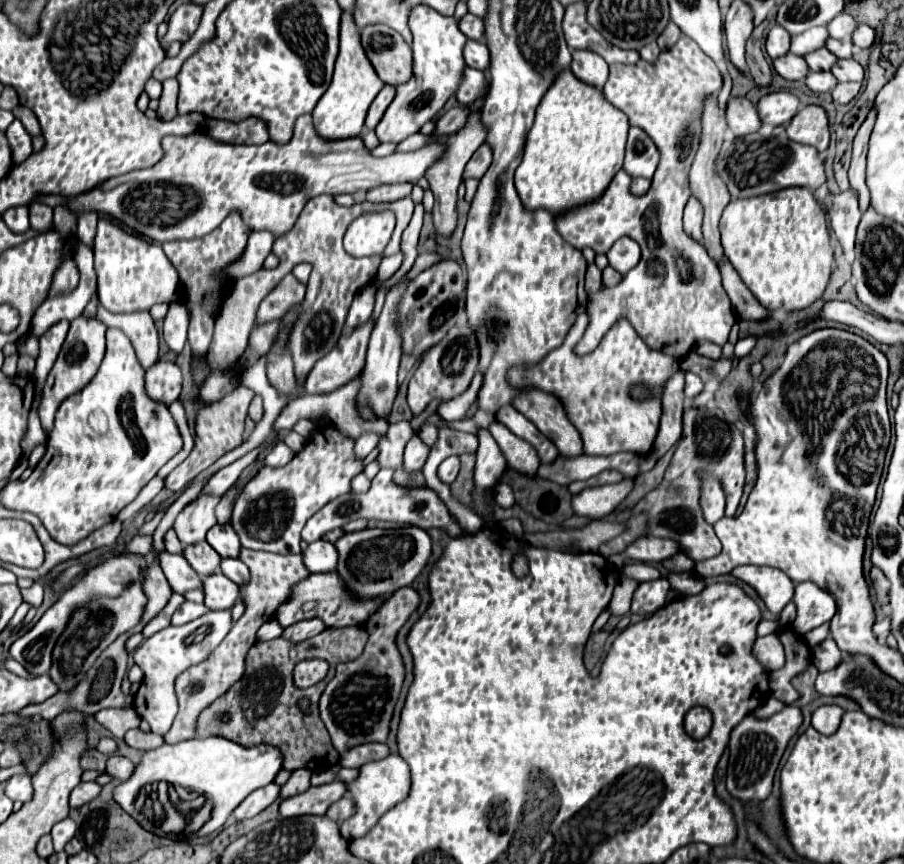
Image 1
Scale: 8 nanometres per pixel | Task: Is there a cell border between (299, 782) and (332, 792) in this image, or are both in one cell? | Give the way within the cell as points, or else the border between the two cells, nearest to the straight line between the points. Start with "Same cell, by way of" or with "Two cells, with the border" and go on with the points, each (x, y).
Two cells, with the border (283, 799), (295, 796), (296, 794), (303, 794), (304, 792), (306, 792), (306, 790), (308, 790), (308, 788), (311, 787)

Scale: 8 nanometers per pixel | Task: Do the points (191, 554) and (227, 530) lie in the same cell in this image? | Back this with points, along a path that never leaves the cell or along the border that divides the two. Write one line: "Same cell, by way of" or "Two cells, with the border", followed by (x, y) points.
Two cells, with the border (206, 540), (208, 541), (208, 544), (210, 544), (211, 549), (214, 549), (215, 553), (218, 553), (219, 557), (222, 557), (223, 559)

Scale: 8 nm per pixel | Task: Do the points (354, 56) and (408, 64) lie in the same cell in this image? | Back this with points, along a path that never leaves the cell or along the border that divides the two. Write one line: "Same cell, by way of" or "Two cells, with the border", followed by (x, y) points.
Two cells, with the border (360, 30), (362, 46), (366, 51), (366, 56), (370, 59), (371, 65), (374, 66), (375, 73), (378, 73), (378, 76), (385, 82), (385, 85)

